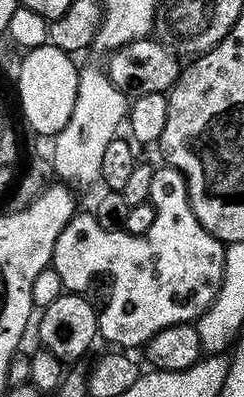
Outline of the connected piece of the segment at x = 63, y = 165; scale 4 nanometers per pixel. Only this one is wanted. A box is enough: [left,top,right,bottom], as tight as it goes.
[49,66,128,188]

